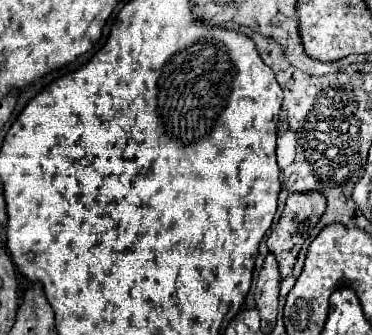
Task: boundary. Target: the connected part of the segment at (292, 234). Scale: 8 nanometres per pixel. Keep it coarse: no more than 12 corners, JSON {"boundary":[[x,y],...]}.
{"boundary":[[290,193],[266,245],[280,277],[326,209],[322,193]]}

